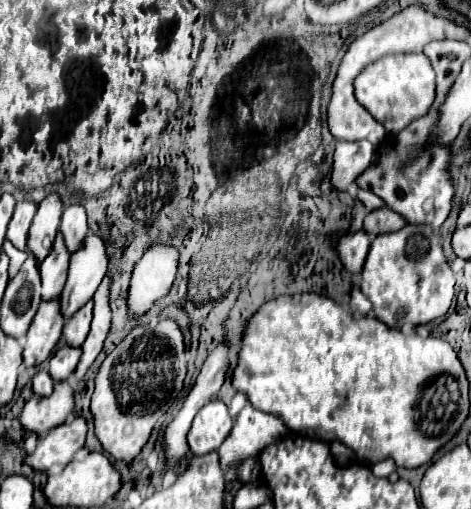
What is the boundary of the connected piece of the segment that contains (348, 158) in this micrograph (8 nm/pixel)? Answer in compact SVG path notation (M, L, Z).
M339 141L333 155L331 185L339 191L347 191L357 173L361 173L361 169L365 169L365 165L373 159L373 149L375 147L369 145L369 141Z

